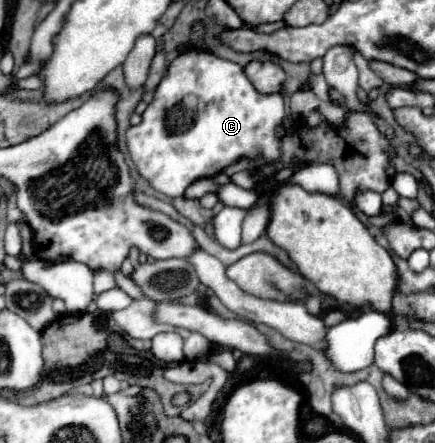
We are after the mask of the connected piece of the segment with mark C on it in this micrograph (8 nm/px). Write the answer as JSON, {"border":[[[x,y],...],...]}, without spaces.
{"border":[[[182,52],[176,56],[166,74],[162,76],[154,100],[142,114],[142,122],[138,126],[130,126],[126,130],[126,144],[130,158],[138,170],[138,174],[160,194],[168,198],[180,198],[184,190],[200,180],[214,178],[224,168],[234,164],[240,158],[264,158],[264,160],[280,160],[282,148],[276,128],[282,126],[282,118],[286,114],[286,104],[280,94],[260,94],[244,76],[244,68],[218,58],[208,52]]]}

